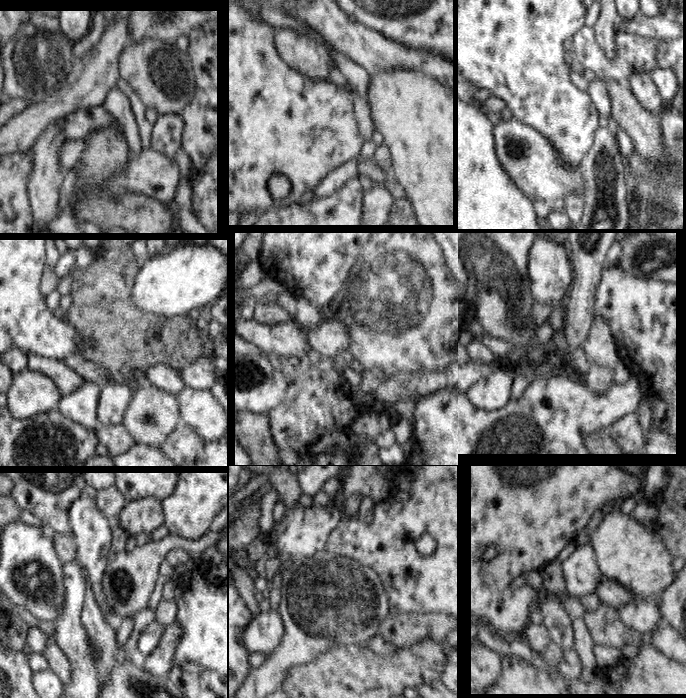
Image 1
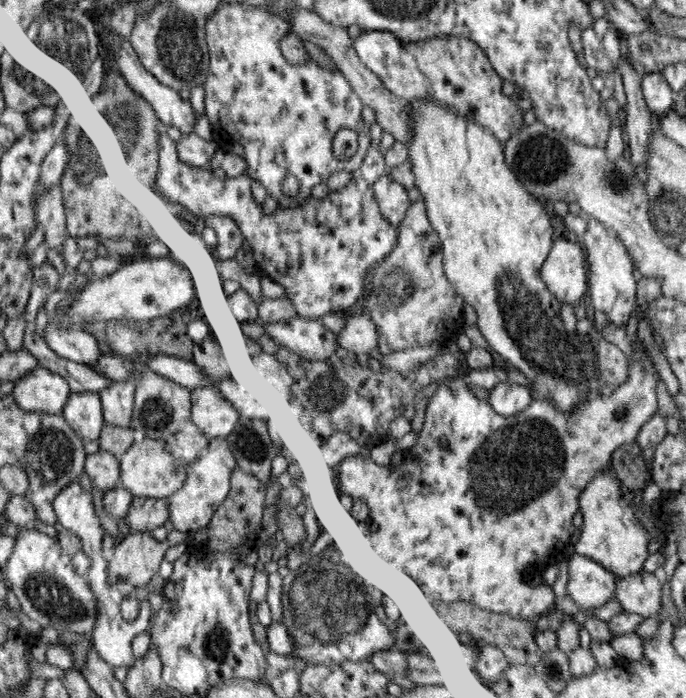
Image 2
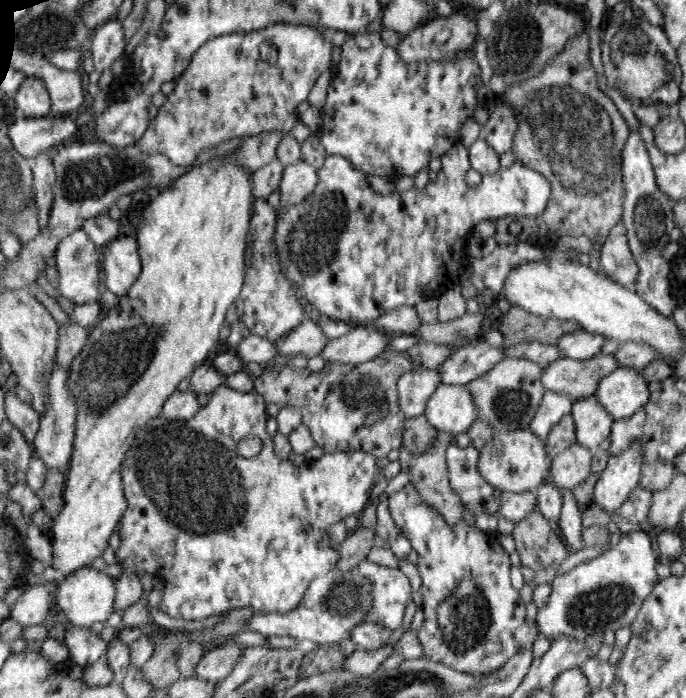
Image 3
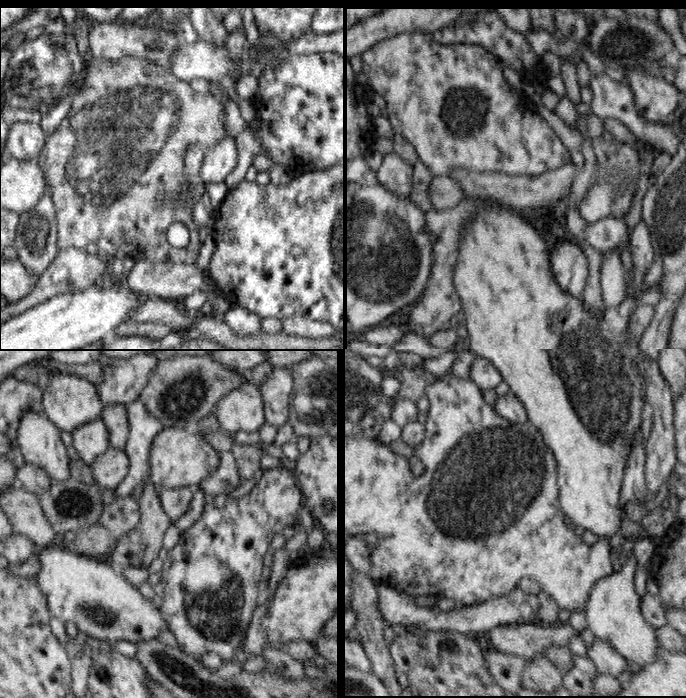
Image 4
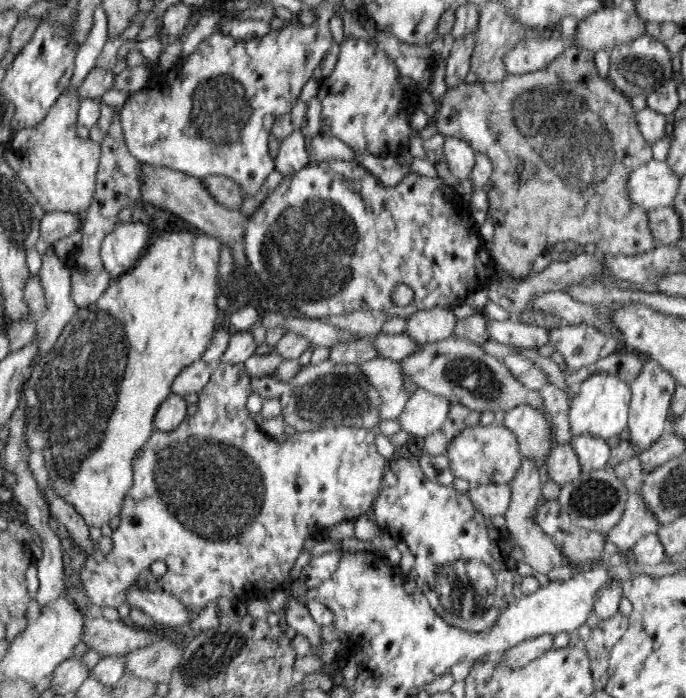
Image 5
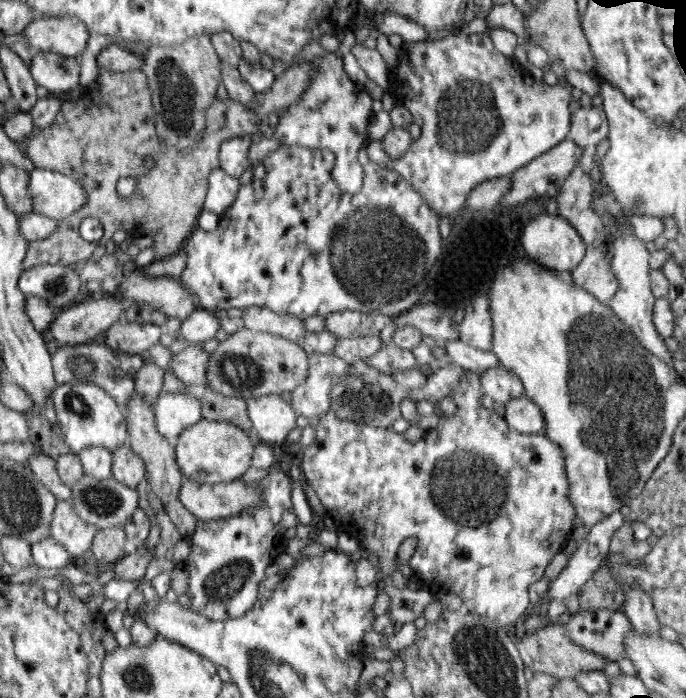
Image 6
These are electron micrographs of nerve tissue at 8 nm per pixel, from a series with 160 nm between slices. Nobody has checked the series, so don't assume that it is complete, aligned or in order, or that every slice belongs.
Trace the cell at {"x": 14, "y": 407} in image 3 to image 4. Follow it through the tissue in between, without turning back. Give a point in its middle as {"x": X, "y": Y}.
{"x": 673, "y": 360}

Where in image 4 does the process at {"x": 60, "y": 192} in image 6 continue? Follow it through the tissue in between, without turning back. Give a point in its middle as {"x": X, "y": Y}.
{"x": 20, "y": 184}

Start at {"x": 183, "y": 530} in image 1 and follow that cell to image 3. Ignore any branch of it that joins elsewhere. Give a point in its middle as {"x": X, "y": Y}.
{"x": 476, "y": 495}

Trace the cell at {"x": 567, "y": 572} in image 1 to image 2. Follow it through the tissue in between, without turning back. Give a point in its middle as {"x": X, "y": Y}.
{"x": 590, "y": 585}

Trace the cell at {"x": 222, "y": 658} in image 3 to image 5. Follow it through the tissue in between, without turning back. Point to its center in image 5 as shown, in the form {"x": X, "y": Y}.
{"x": 155, "y": 664}

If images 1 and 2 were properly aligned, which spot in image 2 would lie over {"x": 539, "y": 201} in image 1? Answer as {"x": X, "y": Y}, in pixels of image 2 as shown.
{"x": 546, "y": 202}

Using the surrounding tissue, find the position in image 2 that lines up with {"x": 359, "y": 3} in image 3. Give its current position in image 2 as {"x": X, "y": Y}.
{"x": 330, "y": 0}

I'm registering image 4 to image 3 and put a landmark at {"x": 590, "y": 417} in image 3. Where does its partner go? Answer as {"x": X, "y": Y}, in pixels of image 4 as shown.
{"x": 89, "y": 418}

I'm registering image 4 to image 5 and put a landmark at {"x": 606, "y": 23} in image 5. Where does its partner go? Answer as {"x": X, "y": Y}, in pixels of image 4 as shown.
{"x": 79, "y": 30}

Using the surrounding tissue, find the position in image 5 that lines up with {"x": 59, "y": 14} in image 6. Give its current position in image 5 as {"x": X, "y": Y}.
{"x": 626, "y": 14}

